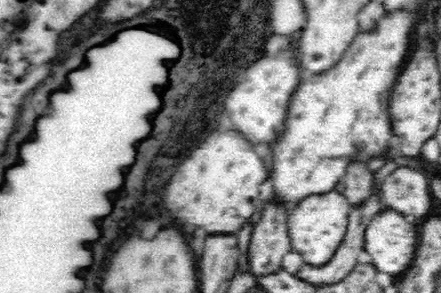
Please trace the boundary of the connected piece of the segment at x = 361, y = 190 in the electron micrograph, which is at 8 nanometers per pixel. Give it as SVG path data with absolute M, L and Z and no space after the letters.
M353 159L345 170L345 192L343 195L352 206L359 206L361 202L367 202L367 198L373 192L373 173L369 166L359 159Z

